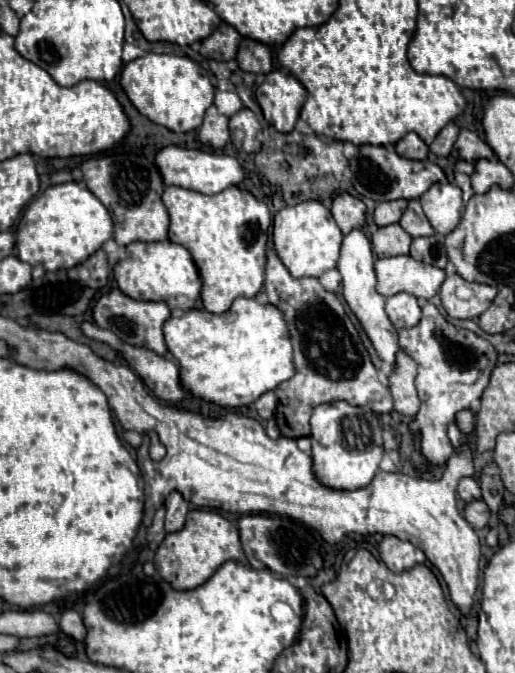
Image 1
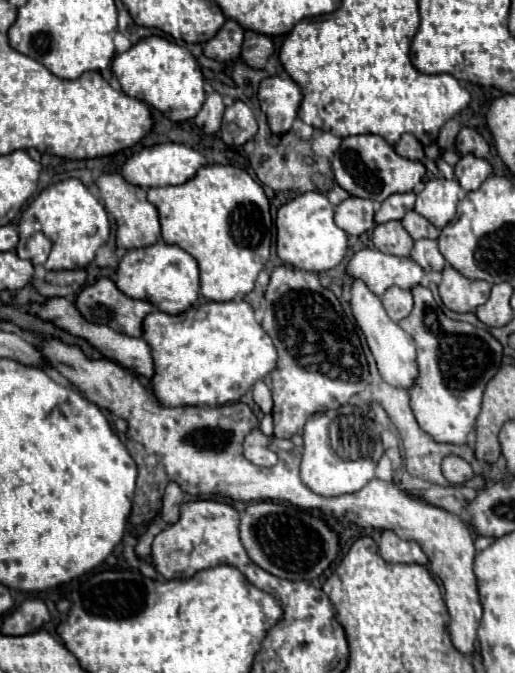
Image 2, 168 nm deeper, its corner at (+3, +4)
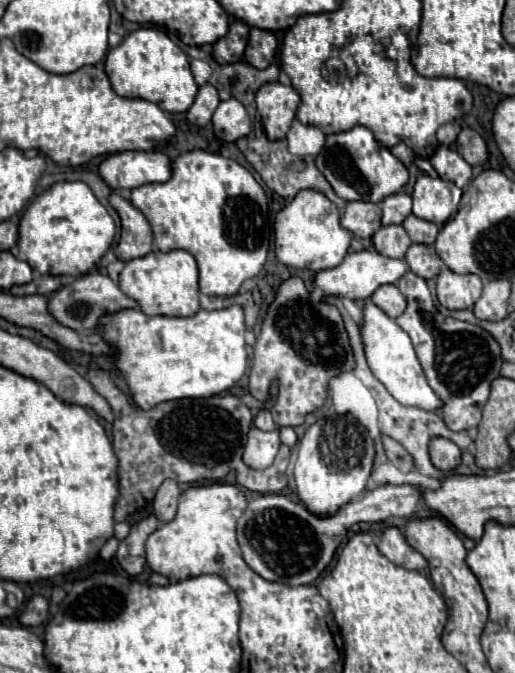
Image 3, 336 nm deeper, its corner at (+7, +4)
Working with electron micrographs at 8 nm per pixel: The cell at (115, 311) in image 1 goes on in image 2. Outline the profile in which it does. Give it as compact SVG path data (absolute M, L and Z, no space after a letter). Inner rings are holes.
M99 278L95 284L85 286L79 296L75 298L75 306L81 312L81 316L85 316L85 320L93 322L93 324L105 324L111 326L115 332L127 334L127 336L141 336L141 324L143 318L153 310L153 306L145 300L133 300L129 296L125 296L109 278Z

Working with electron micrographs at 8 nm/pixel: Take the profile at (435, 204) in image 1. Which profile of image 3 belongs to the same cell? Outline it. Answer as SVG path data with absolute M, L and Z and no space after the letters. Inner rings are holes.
M419 176L413 190L413 214L441 228L457 212L459 194L461 190L449 180ZM455 190L457 190L457 202L455 202Z

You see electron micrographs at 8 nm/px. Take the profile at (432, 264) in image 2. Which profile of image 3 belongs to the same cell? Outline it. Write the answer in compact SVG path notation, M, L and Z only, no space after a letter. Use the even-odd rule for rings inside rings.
M411 244L411 248L405 254L405 260L413 274L421 278L435 278L441 268L441 258L435 252L435 246L429 244Z

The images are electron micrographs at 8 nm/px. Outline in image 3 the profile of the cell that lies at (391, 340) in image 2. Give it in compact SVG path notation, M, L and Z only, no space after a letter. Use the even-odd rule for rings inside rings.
M365 300L363 306L363 324L361 324L361 340L365 346L365 356L369 362L371 372L375 378L387 388L387 392L405 406L417 406L423 410L437 410L441 408L439 396L429 388L423 368L415 356L413 344L409 334L397 326L395 320L391 320L381 308L377 308L371 300Z

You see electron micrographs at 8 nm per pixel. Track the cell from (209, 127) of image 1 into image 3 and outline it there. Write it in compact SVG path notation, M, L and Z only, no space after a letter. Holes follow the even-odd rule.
M211 84L199 86L197 98L195 98L193 106L187 112L187 120L191 124L195 124L195 126L207 126L211 122L211 118L213 118L213 112L219 106L219 102L221 102L219 94Z

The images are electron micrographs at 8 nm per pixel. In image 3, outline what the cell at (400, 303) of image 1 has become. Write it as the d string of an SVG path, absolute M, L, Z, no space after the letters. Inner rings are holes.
M385 284L381 288L377 288L377 292L371 296L371 300L389 316L389 318L399 318L407 304L405 304L405 296L399 292L397 286Z

